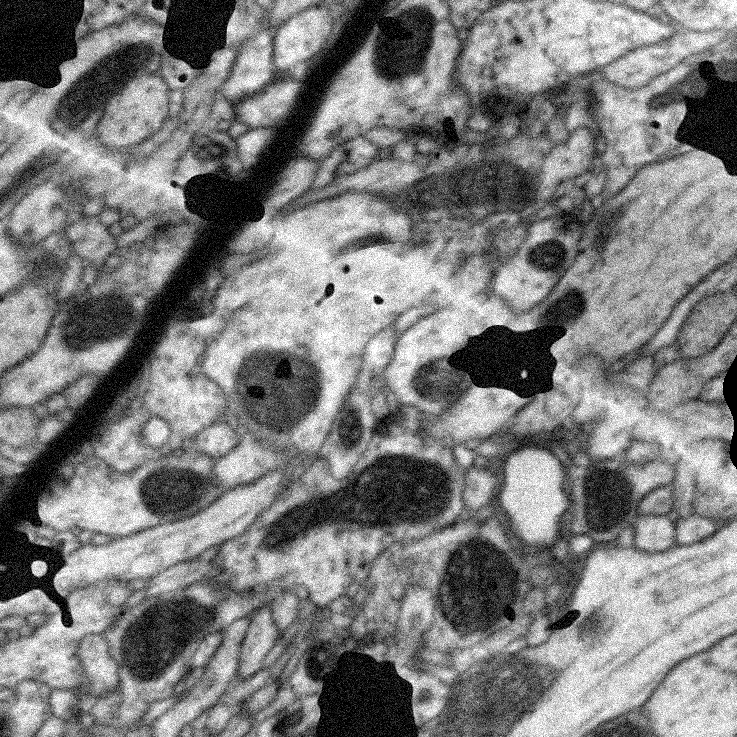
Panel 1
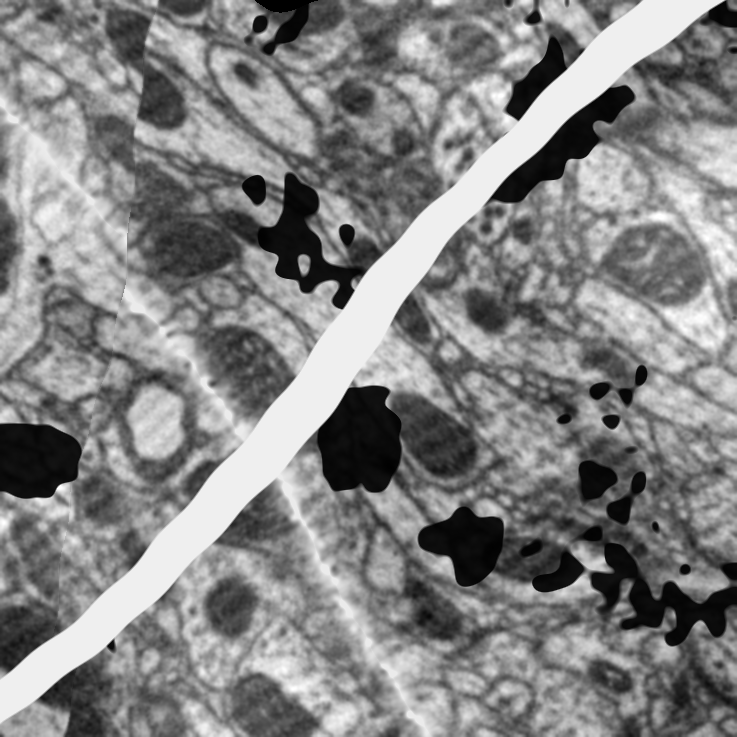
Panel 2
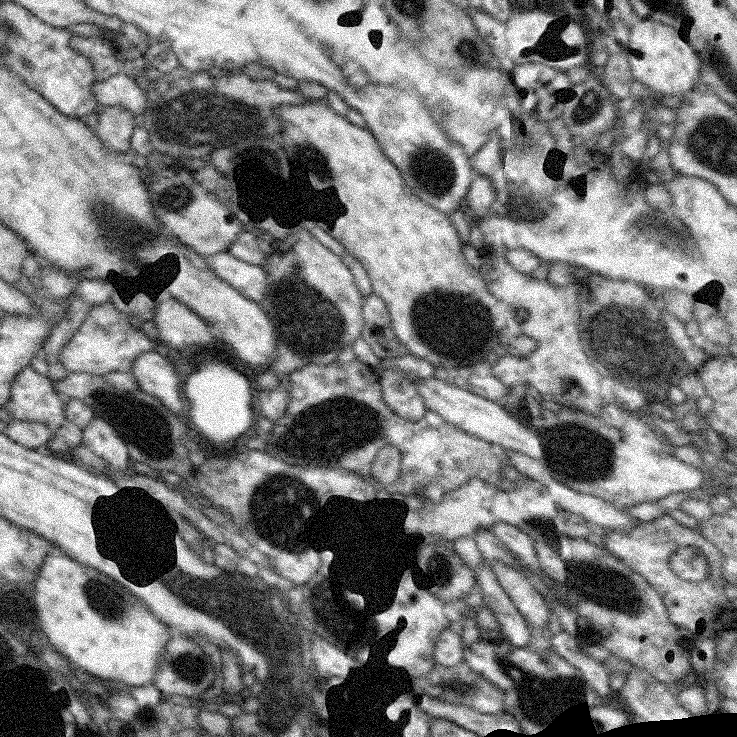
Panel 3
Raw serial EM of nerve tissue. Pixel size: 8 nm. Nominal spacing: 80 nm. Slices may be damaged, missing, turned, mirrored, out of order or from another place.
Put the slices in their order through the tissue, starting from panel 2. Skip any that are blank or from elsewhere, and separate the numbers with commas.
2, 3, 1

